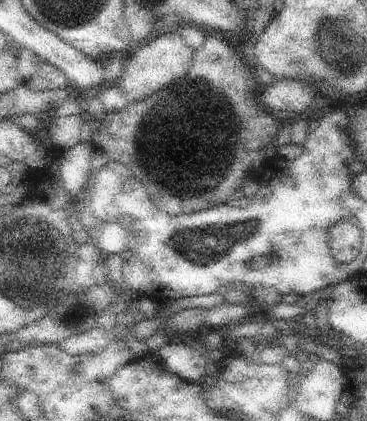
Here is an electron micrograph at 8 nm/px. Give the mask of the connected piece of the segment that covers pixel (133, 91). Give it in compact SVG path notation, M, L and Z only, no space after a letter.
M170 32L159 37L151 37L143 45L140 45L130 57L126 57L124 70L117 84L128 96L130 102L141 100L150 94L154 94L177 79L183 78L192 65L193 47L190 47L180 32Z

